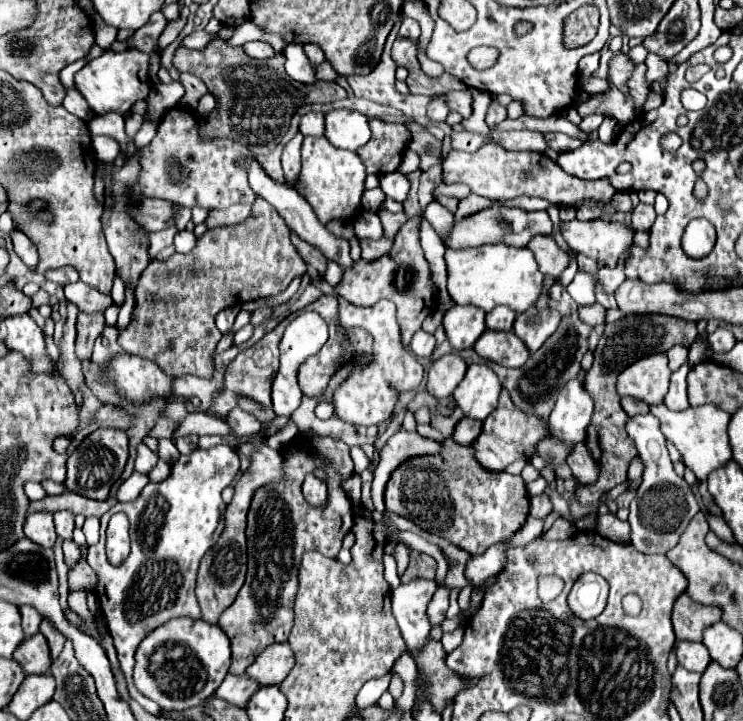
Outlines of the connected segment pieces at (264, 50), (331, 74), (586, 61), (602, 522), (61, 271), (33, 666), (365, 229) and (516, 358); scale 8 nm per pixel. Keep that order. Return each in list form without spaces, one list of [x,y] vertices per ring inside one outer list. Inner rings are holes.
[[[262,40],[244,44],[244,50],[246,50],[246,54],[248,54],[250,58],[258,58],[258,60],[266,60],[268,56],[274,54],[274,48],[272,48],[268,42],[262,42]]]
[[[326,60],[322,66],[316,68],[316,78],[324,80],[324,82],[336,82],[340,76],[338,76],[338,72],[334,72],[334,68],[330,66],[330,62]]]
[[[594,53],[588,56],[585,56],[580,60],[578,66],[579,75],[584,77],[590,77],[594,74],[596,69],[599,67],[600,63],[600,54]]]
[[[604,514],[598,518],[598,532],[604,538],[610,538],[612,542],[628,542],[630,526],[628,522],[618,520],[614,514]]]
[[[62,266],[62,268],[56,268],[56,270],[48,270],[46,274],[46,280],[52,280],[56,284],[68,284],[68,282],[78,282],[78,272],[70,266]]]
[[[38,632],[36,636],[24,640],[14,650],[14,660],[22,666],[24,674],[46,674],[52,666],[46,638]]]
[[[362,212],[354,220],[354,232],[356,232],[356,238],[382,238],[384,236],[382,222],[374,212]]]
[[[486,330],[482,338],[474,344],[474,350],[478,356],[508,368],[520,368],[528,360],[528,350],[514,332]]]

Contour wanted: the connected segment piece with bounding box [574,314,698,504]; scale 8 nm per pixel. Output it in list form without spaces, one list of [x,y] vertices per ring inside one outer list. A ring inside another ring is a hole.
[[[626,316],[620,322],[606,324],[602,342],[594,350],[594,364],[584,376],[584,390],[594,398],[594,414],[586,430],[586,448],[590,456],[598,462],[600,474],[598,480],[593,484],[580,484],[578,478],[576,482],[576,499],[579,503],[597,503],[598,498],[608,489],[622,484],[627,479],[628,464],[636,456],[634,446],[630,446],[630,438],[626,438],[626,418],[628,414],[620,406],[620,396],[616,392],[616,378],[618,372],[622,372],[626,366],[634,364],[636,360],[656,354],[656,352],[666,352],[672,346],[676,346],[676,340],[680,346],[690,348],[690,344],[696,340],[696,324],[686,322],[680,318],[670,318],[670,316]],[[694,330],[694,338],[692,338]]]

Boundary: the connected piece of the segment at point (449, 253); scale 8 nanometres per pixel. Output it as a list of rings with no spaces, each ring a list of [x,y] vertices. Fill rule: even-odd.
[[[484,244],[466,250],[446,250],[448,294],[456,304],[472,304],[490,312],[496,306],[508,306],[524,312],[538,300],[542,288],[542,272],[530,248],[514,248],[506,244]],[[484,256],[484,262],[482,262]]]

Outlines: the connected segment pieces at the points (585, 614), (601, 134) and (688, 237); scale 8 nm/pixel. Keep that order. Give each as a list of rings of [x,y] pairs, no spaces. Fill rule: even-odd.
[[[586,572],[574,582],[568,594],[568,608],[574,616],[582,620],[592,620],[604,610],[606,598],[608,582],[600,574]]]
[[[604,114],[604,120],[598,129],[598,137],[602,142],[606,144],[611,144],[614,141],[614,125],[617,123],[617,120],[611,116]]]
[[[694,220],[686,226],[681,240],[684,252],[691,258],[700,259],[712,251],[716,242],[716,230],[706,220]]]

